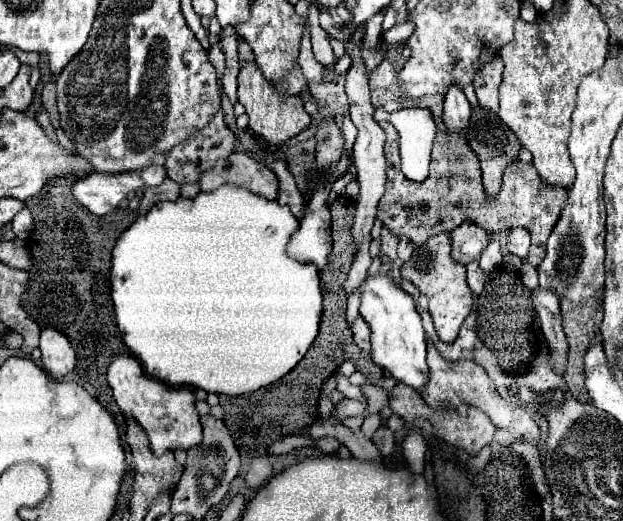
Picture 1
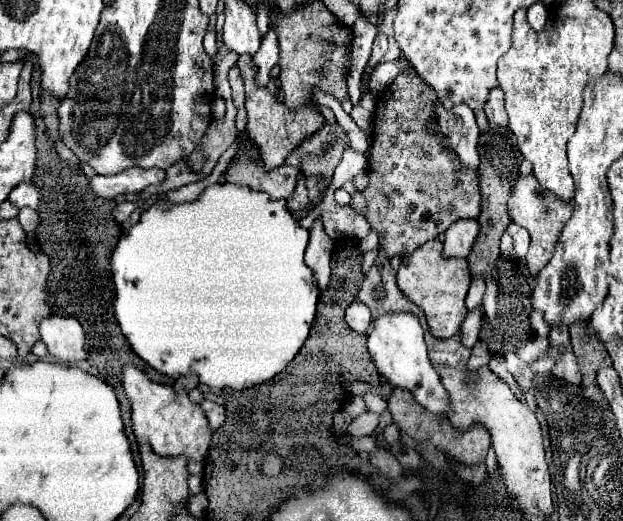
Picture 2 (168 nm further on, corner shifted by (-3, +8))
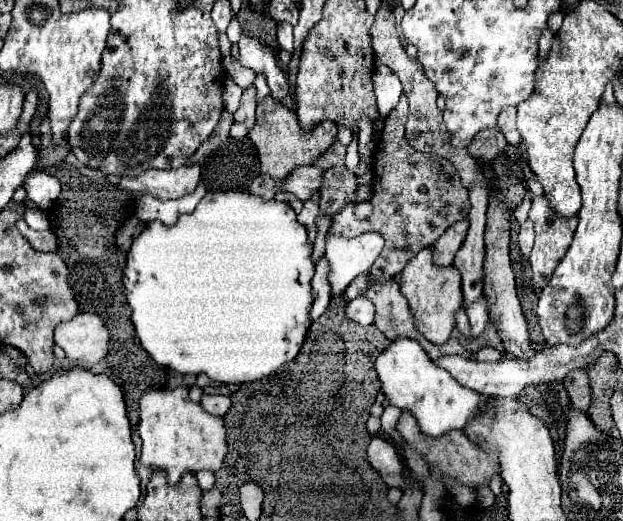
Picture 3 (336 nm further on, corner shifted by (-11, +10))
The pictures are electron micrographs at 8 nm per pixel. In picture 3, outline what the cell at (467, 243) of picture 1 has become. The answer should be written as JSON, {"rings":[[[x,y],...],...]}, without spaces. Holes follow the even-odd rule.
{"rings":[[[459,220],[455,222],[455,226],[449,226],[445,234],[437,238],[437,242],[433,244],[433,262],[437,262],[437,266],[451,266],[457,250],[467,236],[467,226],[467,220]]]}

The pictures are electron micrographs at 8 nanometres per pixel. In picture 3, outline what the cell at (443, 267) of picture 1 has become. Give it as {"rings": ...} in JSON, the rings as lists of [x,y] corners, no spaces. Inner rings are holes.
{"rings":[[[423,248],[417,256],[413,256],[407,266],[401,272],[399,286],[403,296],[409,302],[409,308],[413,312],[415,326],[419,332],[435,344],[445,344],[455,328],[455,310],[463,304],[463,292],[461,292],[461,274],[455,266],[439,268],[433,264],[433,250]]]}

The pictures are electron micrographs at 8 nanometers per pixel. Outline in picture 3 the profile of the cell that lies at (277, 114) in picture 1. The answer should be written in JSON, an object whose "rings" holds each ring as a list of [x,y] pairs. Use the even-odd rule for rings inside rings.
{"rings":[[[271,96],[259,102],[257,106],[257,122],[249,130],[249,138],[257,148],[261,174],[269,174],[277,184],[281,184],[297,166],[309,166],[319,156],[323,156],[333,140],[337,138],[335,122],[323,122],[311,132],[303,132],[297,120],[297,114],[285,108],[281,102],[275,102]]]}

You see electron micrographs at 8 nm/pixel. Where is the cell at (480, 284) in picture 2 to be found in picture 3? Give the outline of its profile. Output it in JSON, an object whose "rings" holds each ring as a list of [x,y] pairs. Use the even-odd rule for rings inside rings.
{"rings":[[[481,298],[479,302],[467,306],[467,316],[469,316],[469,322],[471,322],[471,338],[479,338],[481,332],[485,330],[487,322],[489,322],[489,314],[487,314],[487,304],[485,304],[485,298]]]}

